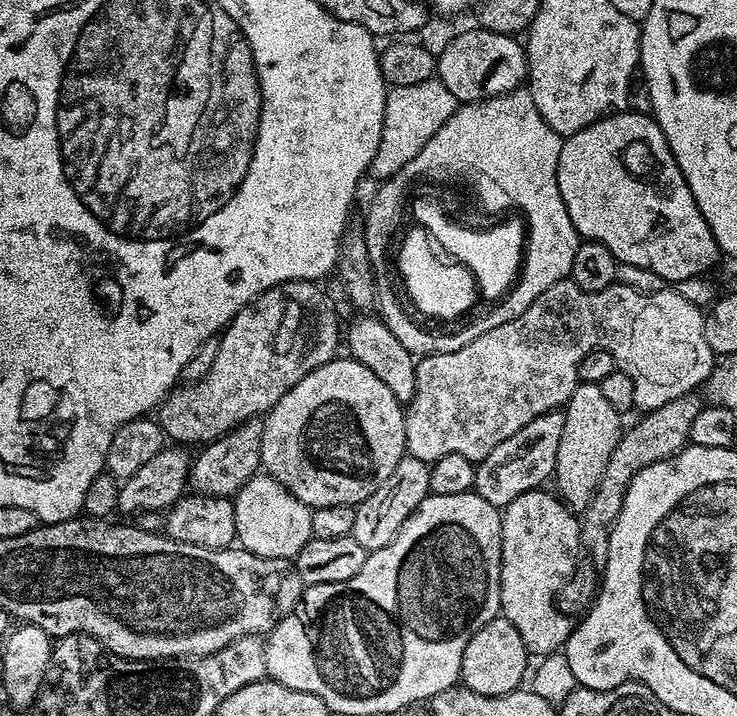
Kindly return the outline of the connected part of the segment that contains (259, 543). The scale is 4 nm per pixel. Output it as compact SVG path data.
M257 474L250 477L250 479L242 485L240 491L236 493L234 497L234 518L236 519L236 540L238 541L239 547L244 548L248 552L258 554L262 558L282 558L283 560L292 560L302 550L302 546L306 546L306 542L313 539L312 509L309 508L307 504L303 504L298 498L294 498L294 494L287 492L287 490L273 478L273 476L267 474Z

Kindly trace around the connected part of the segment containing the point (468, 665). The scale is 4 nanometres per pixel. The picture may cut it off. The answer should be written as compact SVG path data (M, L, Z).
M497 618L486 622L466 642L466 654L462 654L462 666L460 667L460 680L463 687L470 689L478 694L487 696L505 696L511 692L517 691L520 684L525 683L524 671L529 671L528 660L530 653L522 642L522 634L514 630L514 626L509 620Z

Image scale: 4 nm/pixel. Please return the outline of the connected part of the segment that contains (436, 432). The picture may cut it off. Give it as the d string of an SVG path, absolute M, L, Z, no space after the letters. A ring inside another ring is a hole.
M569 278L560 280L546 294L538 294L538 298L518 318L510 322L502 322L502 326L494 326L494 330L486 330L486 334L478 334L474 342L466 342L458 350L449 352L430 352L421 355L416 360L416 381L414 382L414 398L411 404L407 405L404 413L404 429L406 430L406 442L404 443L407 455L418 458L425 462L431 462L442 458L446 454L462 454L462 458L470 458L473 462L479 462L486 458L488 454L500 442L510 438L512 434L517 434L518 430L526 426L528 422L534 421L540 415L547 412L554 412L565 407L575 391L580 380L580 363L590 350L601 348L606 350L614 358L617 369L627 374L630 382L634 382L634 402L636 408L640 410L651 410L658 406L666 406L666 402L676 400L679 396L687 396L697 391L696 387L703 385L707 381L708 375L712 373L714 367L714 356L684 356L684 352L672 352L672 342L660 342L660 334L644 334L644 330L626 330L626 322L616 322L616 318L604 316L604 312L588 310L587 301L580 295L580 288Z

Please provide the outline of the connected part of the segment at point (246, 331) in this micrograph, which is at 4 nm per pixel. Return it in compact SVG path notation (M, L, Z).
M287 280L266 290L246 305L228 323L219 337L217 356L206 376L177 386L165 395L158 409L158 423L169 441L180 446L203 446L220 440L230 430L252 416L263 417L306 374L318 370L326 362L337 359L336 347L342 344L342 320L332 308L328 293L310 280Z

